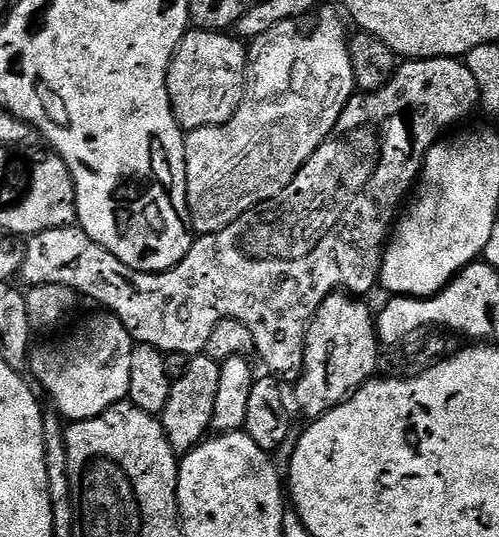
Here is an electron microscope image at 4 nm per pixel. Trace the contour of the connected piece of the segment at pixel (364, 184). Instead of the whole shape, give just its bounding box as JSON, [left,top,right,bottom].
[19,58,482,381]

